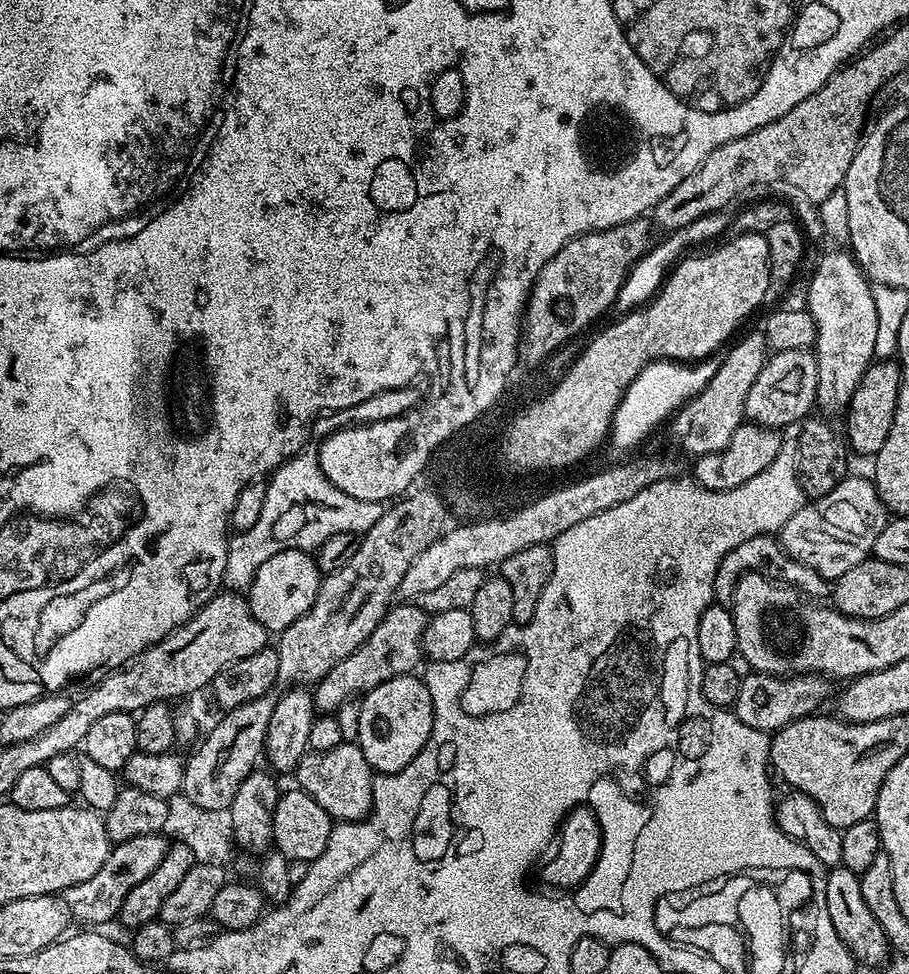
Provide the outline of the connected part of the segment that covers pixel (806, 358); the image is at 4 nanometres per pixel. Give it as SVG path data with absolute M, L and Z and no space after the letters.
M799 348L772 352L762 366L762 374L758 374L754 386L750 386L750 394L746 394L745 417L754 424L784 430L787 424L795 425L811 413L808 411L813 411L817 390L818 370L815 355L811 351Z

